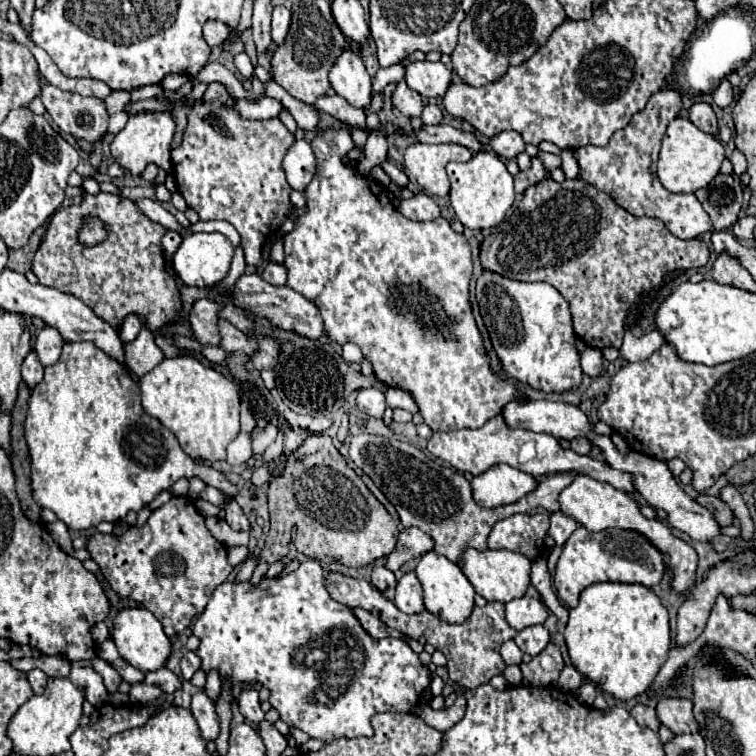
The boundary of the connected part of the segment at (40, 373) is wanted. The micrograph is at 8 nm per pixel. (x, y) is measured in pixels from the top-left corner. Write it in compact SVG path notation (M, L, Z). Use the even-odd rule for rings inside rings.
M30 351L22 365L22 379L30 389L34 389L34 385L38 385L42 381L42 377L44 377L44 367L40 365L36 353Z

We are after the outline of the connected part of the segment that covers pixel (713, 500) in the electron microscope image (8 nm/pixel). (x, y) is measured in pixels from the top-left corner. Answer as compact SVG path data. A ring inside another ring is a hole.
M700 493L698 497L696 497L696 501L702 505L702 507L706 507L706 509L710 509L710 513L716 517L716 521L720 523L720 525L730 525L732 523L732 511L730 511L730 507L720 499L720 497L710 497L710 495L704 495L704 493Z

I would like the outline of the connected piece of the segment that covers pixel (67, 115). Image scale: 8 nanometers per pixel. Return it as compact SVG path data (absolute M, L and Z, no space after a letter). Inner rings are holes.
M42 77L40 99L54 123L76 139L94 143L104 137L108 113L102 99L62 91Z

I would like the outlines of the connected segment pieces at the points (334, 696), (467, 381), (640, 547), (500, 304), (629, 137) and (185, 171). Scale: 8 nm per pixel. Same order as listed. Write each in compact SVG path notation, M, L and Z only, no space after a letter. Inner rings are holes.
M314 559L302 561L296 571L280 579L262 579L258 587L252 587L248 581L222 583L210 597L204 613L196 619L192 633L200 639L196 653L202 659L204 671L218 669L222 679L232 677L234 685L260 683L268 687L270 703L280 713L280 719L324 743L332 743L338 737L372 737L370 719L376 713L414 711L420 693L430 685L430 669L420 663L418 653L402 639L372 639L352 609L328 595L324 571Z
M322 129L318 131L318 135L314 137L312 141L312 149L314 149L314 155L316 155L316 161L318 161L318 167L316 167L316 175L314 179L310 181L310 185L306 187L304 195L306 195L306 213L302 217L298 217L294 221L294 231L284 235L284 253L286 253L286 261L284 261L284 267L288 271L288 281L286 285L290 289L294 289L296 293L304 295L308 301L312 301L318 309L320 309L320 315L322 315L322 321L324 321L324 331L326 335L344 345L348 341L356 343L364 357L368 357L374 365L374 373L376 377L386 383L388 387L396 385L398 389L404 389L404 391L410 391L414 401L418 403L420 407L420 413L424 417L424 423L432 429L432 431L454 431L454 429L462 429L462 427L470 427L470 429L478 429L482 427L486 421L490 421L494 415L500 413L500 409L508 403L508 401L518 401L518 399L524 399L516 387L508 381L502 381L498 379L492 369L490 369L490 359L486 355L486 349L482 345L482 337L478 333L478 327L476 327L476 321L472 317L472 307L470 307L470 279L472 279L472 257L470 257L470 245L466 241L464 235L456 233L448 221L444 217L438 217L434 221L410 221L406 219L392 203L390 203L390 197L388 197L388 191L376 183L376 181L370 181L368 177L360 175L358 171L354 171L350 165L342 163L342 157L354 149L354 141L350 137L350 131L346 129Z
M578 527L562 547L562 555L556 565L554 583L558 599L568 605L578 605L578 595L592 583L638 583L654 587L662 581L666 571L664 553L652 545L642 533L632 529L604 529L590 533L584 527Z
M484 271L480 279L476 281L476 299L478 299L480 315L490 335L492 347L500 359L504 373L510 379L516 379L522 385L528 385L544 393L564 393L564 391L574 391L580 387L582 369L580 369L580 353L576 349L578 337L572 329L572 313L566 299L552 285L512 281L492 271Z
M662 89L648 99L648 105L638 111L632 121L616 131L606 147L584 145L574 149L574 157L580 167L580 179L594 185L598 191L608 193L620 207L638 217L660 219L672 235L678 239L694 239L706 231L712 231L710 217L692 193L670 193L656 175L656 161L660 141L666 133L670 119L682 109L682 95L674 89Z
M210 83L202 99L196 101L188 111L188 125L184 129L182 143L172 149L172 167L176 177L176 189L186 199L202 221L224 219L236 227L242 237L242 249L248 265L262 263L262 247L266 239L278 231L288 215L292 215L294 205L290 203L290 185L286 185L286 173L282 169L282 159L294 145L296 137L290 133L280 119L270 121L250 121L238 117L238 111L232 107L234 97L222 83Z

